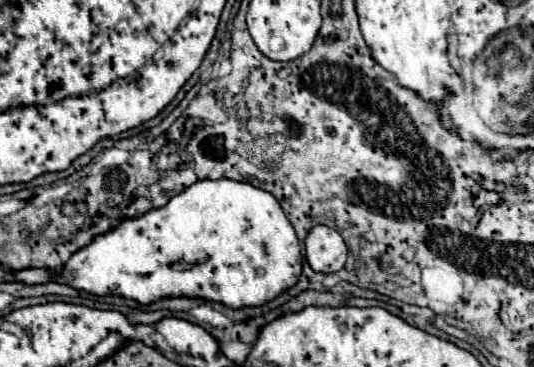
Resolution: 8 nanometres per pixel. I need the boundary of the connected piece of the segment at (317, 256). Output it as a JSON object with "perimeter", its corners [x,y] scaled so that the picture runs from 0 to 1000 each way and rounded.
{"perimeter":[[[588,616],[573,649],[573,708],[588,741],[633,741],[648,714],[640,643],[614,616]]]}

